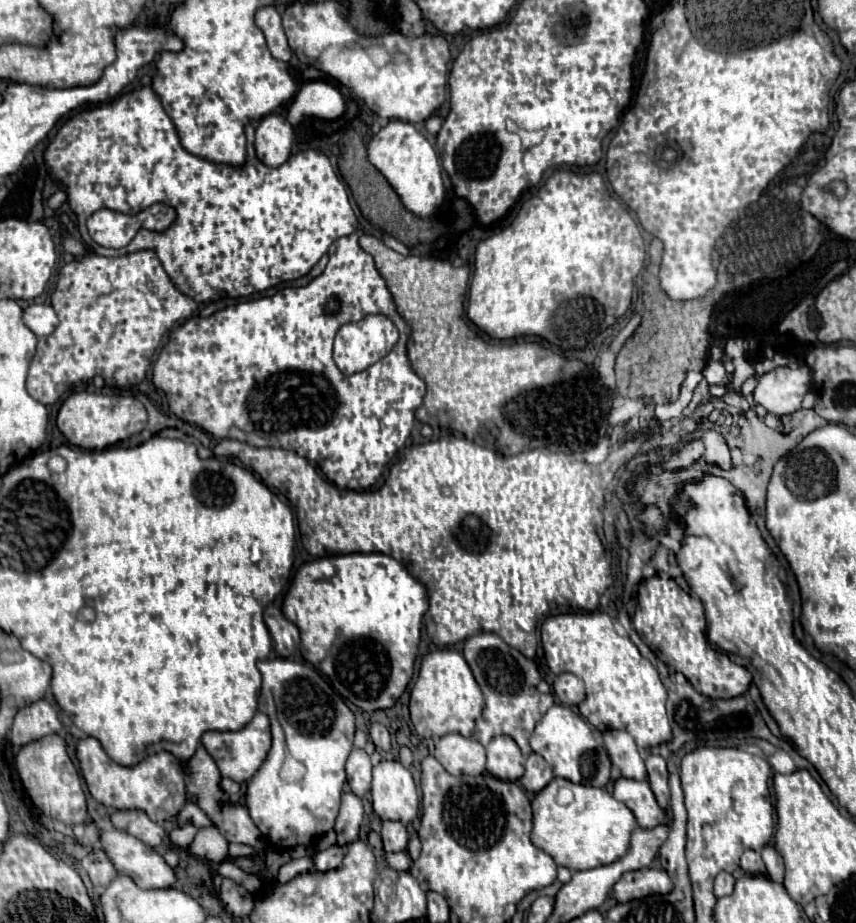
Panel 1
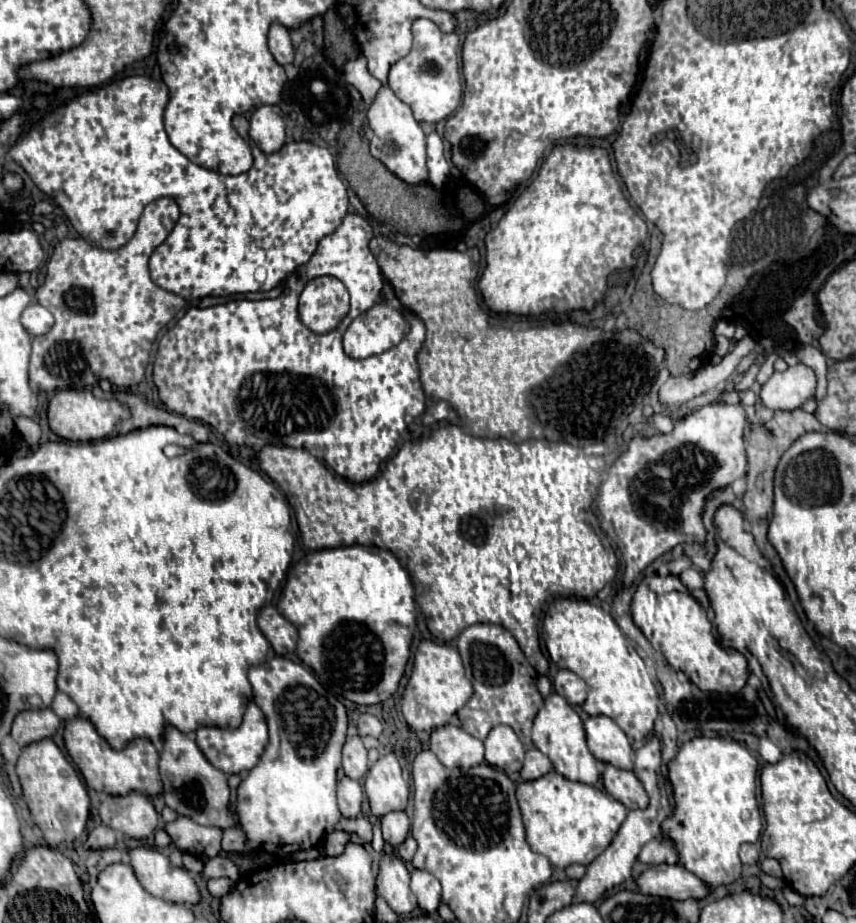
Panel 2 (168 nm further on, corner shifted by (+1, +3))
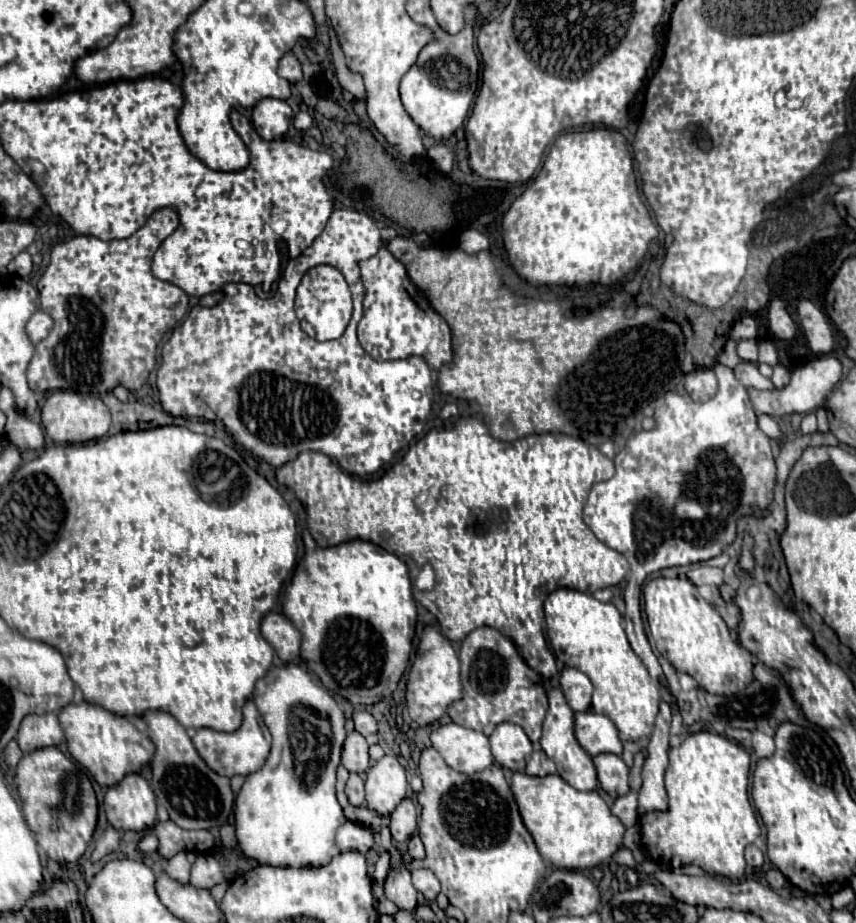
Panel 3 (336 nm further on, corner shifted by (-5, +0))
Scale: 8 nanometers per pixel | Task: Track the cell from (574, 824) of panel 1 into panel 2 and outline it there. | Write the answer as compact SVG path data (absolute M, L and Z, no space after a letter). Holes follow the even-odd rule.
M557 772L517 784L517 800L531 850L549 858L549 862L557 868L567 868L571 864L591 864L593 858L597 858L597 854L609 846L627 816L627 808L609 798L609 794L603 790L565 780Z

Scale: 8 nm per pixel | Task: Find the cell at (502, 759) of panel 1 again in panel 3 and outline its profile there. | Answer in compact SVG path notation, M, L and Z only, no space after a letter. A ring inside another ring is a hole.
M501 723L495 727L495 731L489 737L491 741L491 753L495 763L501 767L523 773L527 759L531 755L531 741L525 735L525 731L515 723Z

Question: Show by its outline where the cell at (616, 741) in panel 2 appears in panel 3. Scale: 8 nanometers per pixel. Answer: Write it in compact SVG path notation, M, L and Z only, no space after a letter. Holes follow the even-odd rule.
M593 711L575 713L575 735L579 745L593 757L601 753L623 753L619 731L615 729L615 723L605 715L597 715Z

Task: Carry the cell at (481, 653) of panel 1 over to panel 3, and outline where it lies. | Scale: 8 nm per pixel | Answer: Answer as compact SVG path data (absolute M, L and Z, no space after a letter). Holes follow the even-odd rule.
M493 627L471 631L459 651L463 699L449 707L449 717L463 727L491 735L499 723L515 723L523 727L533 747L539 749L541 725L547 713L547 693L541 675L533 671L519 655L515 643Z

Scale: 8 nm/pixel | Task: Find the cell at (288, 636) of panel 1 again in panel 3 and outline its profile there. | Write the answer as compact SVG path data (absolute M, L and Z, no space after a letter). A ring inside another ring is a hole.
M277 611L267 613L267 617L263 617L263 623L261 623L261 633L269 641L269 645L275 649L281 661L291 663L299 659L301 633L283 613L277 613Z

